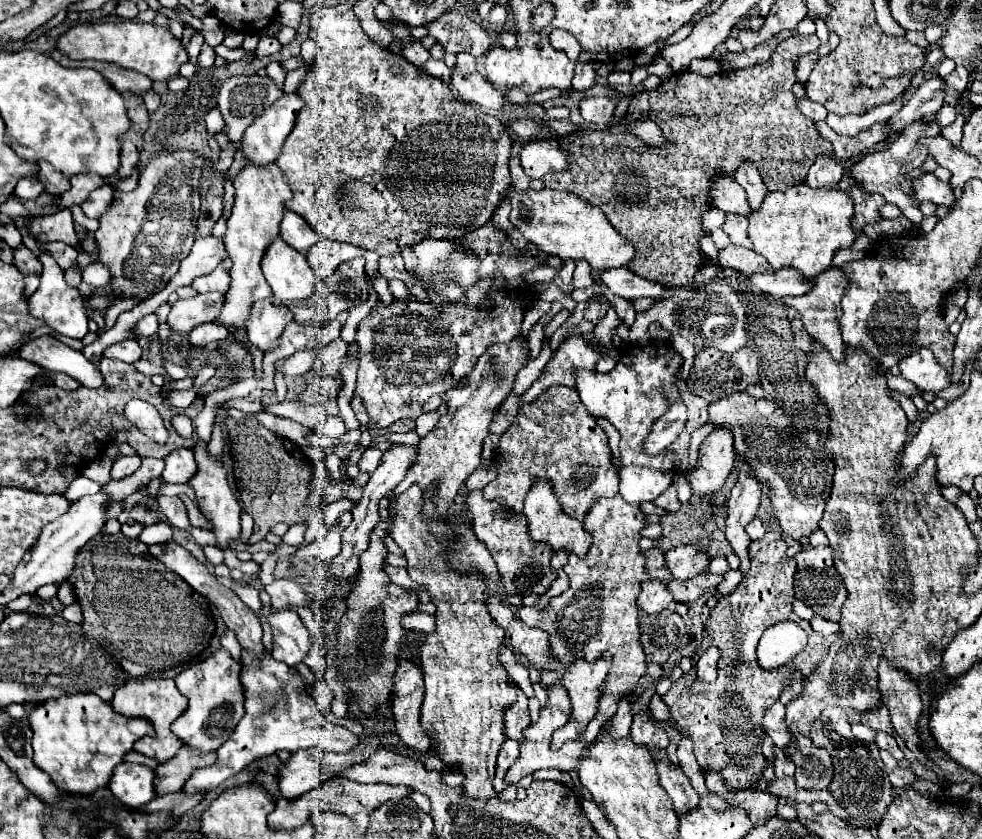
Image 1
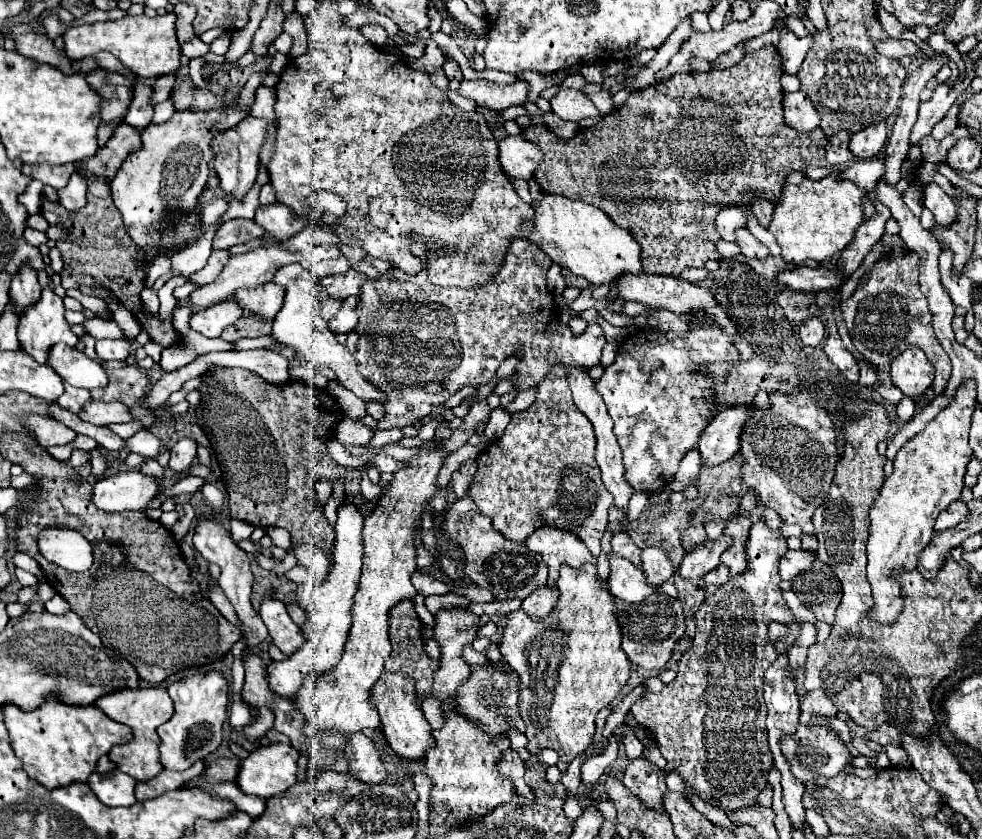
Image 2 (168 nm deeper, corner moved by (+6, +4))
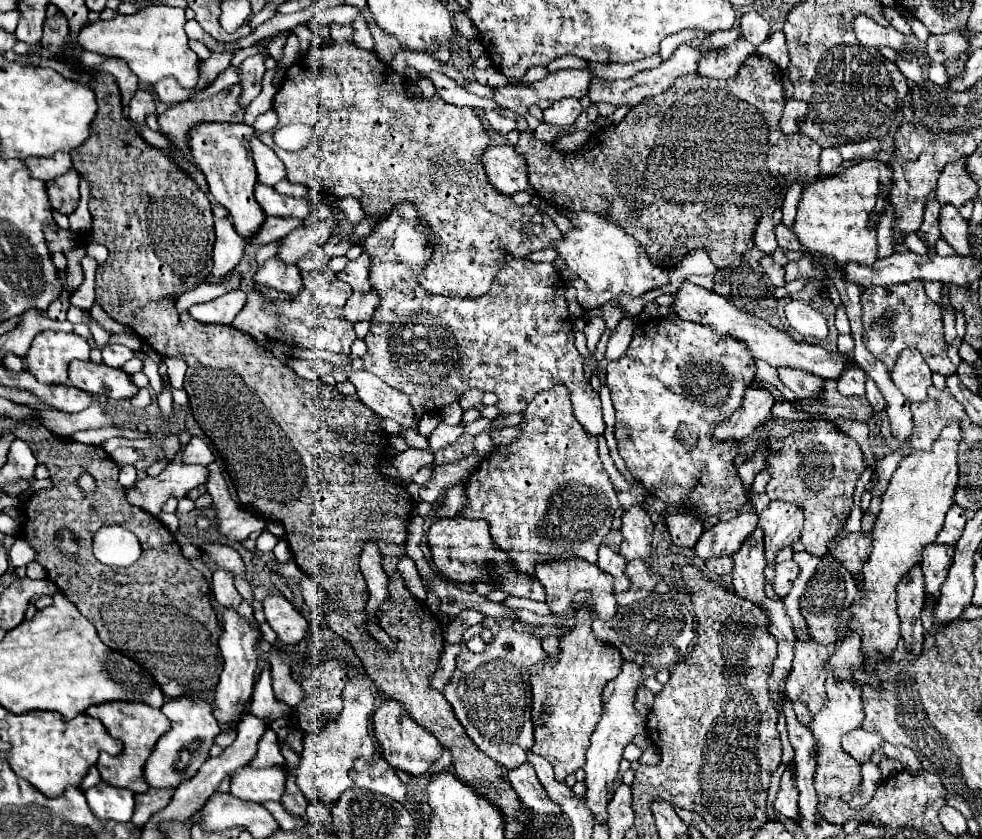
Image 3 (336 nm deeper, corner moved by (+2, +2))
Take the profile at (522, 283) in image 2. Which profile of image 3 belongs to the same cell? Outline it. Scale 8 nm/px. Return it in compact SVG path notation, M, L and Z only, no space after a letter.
M382 220L376 230L366 238L364 248L372 258L370 282L380 294L382 304L372 316L370 332L364 338L368 352L362 360L368 372L382 378L388 386L408 394L416 408L416 420L420 420L426 412L440 412L446 404L458 402L458 398L470 388L494 392L498 396L498 418L522 414L538 392L550 390L554 384L566 384L566 388L570 388L574 418L592 436L604 434L600 394L594 392L586 380L584 358L574 348L572 322L564 300L564 280L552 264L534 264L529 258L508 256L508 262L500 268L488 294L468 300L444 298L426 292L418 278L412 276L410 266L402 264L402 256L396 256L394 244L386 244L386 220Z

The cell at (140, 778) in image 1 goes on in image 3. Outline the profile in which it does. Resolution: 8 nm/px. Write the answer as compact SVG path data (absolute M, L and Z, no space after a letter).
M100 782L84 796L90 810L94 812L94 816L100 816L100 820L130 822L134 810L134 794L130 790L118 790L106 782Z

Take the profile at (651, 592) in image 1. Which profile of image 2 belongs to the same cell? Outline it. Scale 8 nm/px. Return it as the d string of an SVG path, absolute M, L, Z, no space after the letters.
M607 526L604 538L602 538L602 552L610 554L610 592L612 592L612 596L616 596L624 602L636 604L636 602L642 602L650 594L658 594L660 588L650 586L640 568L636 568L632 562L616 556L610 550L611 538L612 533Z

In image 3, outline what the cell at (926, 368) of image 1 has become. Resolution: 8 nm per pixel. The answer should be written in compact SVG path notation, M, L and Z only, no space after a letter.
M908 348L906 352L902 352L902 356L898 356L890 376L892 376L894 384L900 388L900 392L910 402L926 400L926 390L932 384L932 372L918 350Z

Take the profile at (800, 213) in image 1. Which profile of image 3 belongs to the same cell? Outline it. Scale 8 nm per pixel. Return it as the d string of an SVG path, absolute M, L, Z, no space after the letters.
M862 160L838 174L830 174L806 186L802 190L802 200L798 204L798 214L794 222L794 234L802 242L804 250L816 254L830 254L838 264L874 264L878 258L876 224L870 222L876 210L878 196L886 196L884 188L892 184L892 168L878 160Z

